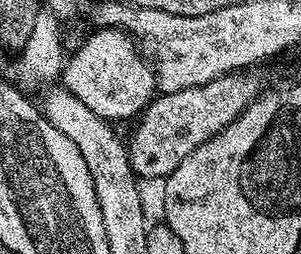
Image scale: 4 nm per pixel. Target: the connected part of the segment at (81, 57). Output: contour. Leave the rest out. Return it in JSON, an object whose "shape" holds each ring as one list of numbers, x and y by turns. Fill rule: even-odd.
{"shape":[[96,28,91,32,95,33,89,34,79,50,66,58,61,85,110,123,118,123,122,117,138,118,157,93,151,62,139,52,131,34,121,29]]}

